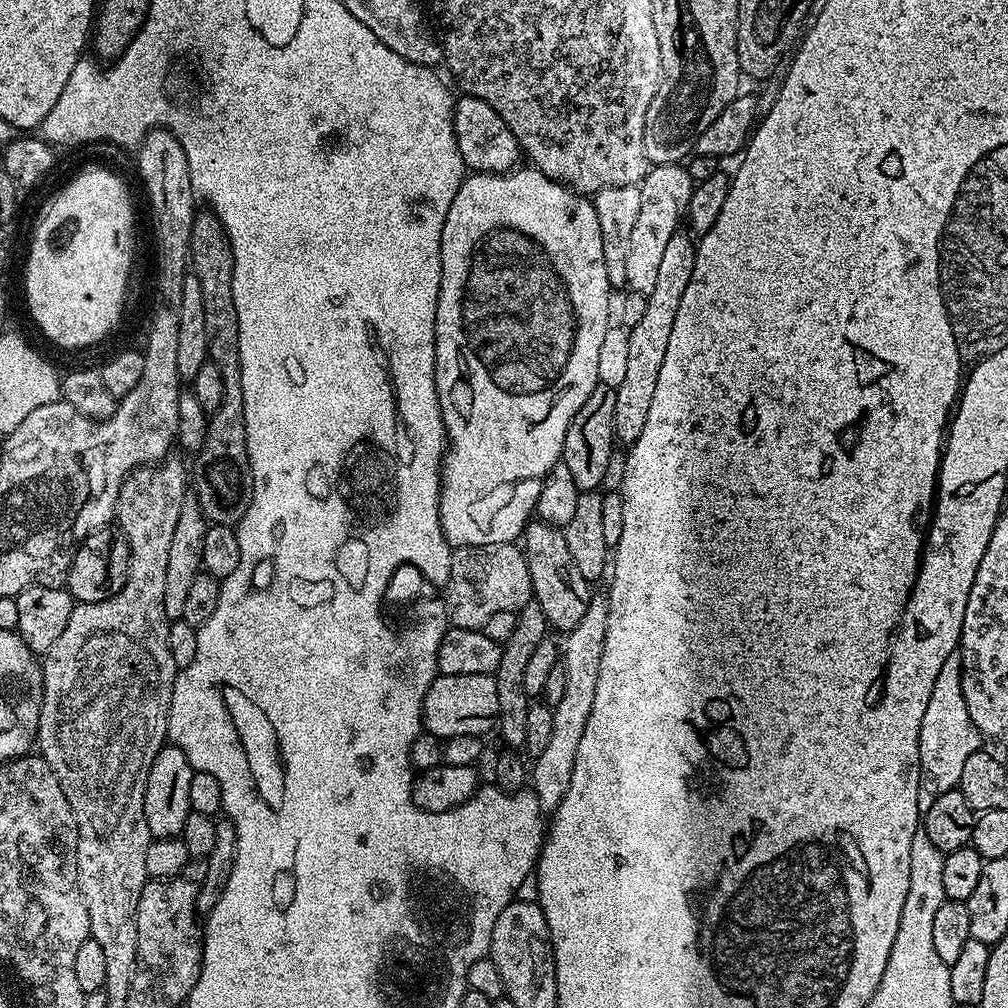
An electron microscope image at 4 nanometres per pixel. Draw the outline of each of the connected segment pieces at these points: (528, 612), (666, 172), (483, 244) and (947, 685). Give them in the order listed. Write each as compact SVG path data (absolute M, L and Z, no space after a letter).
M527 604L516 617L516 628L510 633L510 638L500 650L500 661L495 670L496 685L498 686L498 733L505 740L507 747L512 750L520 750L528 742L528 709L530 697L526 694L525 671L530 657L538 642L542 642L550 632L550 625L546 614L542 614L540 607L535 604Z
M683 163L654 164L649 167L648 173L638 187L642 194L642 206L638 210L637 220L634 221L634 230L630 233L626 254L626 285L633 292L648 296L650 290L654 290L662 253L666 251L670 238L678 231L685 219L694 181Z
M520 166L510 172L465 175L458 194L454 194L454 202L450 202L450 214L446 214L446 222L442 226L440 265L442 274L436 307L436 389L446 437L446 451L440 470L440 525L453 549L510 544L521 539L524 529L533 519L538 494L542 494L542 482L553 466L561 463L566 430L570 430L574 414L582 410L586 398L590 398L600 383L598 353L610 326L608 307L612 300L608 295L613 295L614 289L606 278L602 230L598 226L595 203L531 166Z
M953 654L946 658L942 671L934 681L934 690L930 693L930 702L926 714L922 714L920 731L920 785L918 786L918 810L921 814L928 812L942 794L953 791L962 778L964 763L970 754L981 751L982 737L980 731L970 720L966 710L966 698L962 698L962 674L960 657Z

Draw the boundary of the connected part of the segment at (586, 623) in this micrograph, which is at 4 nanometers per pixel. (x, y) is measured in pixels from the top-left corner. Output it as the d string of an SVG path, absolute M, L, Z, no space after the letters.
M604 594L593 595L592 600L586 606L586 614L582 614L582 622L574 626L562 640L562 663L566 670L566 694L552 708L554 718L554 730L550 734L550 743L542 754L534 757L534 763L530 768L530 788L535 792L541 809L551 814L562 802L566 790L570 788L570 774L574 774L574 758L578 758L578 742L582 742L582 733L586 730L586 722L590 719L590 709L594 707L594 693L598 687L598 669L602 667L602 650L606 642L606 630L608 629L608 597Z

